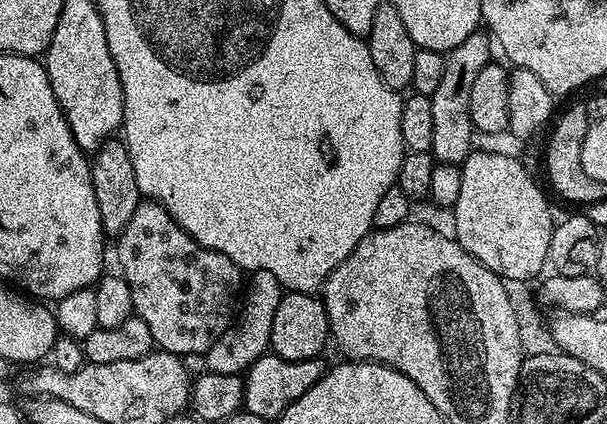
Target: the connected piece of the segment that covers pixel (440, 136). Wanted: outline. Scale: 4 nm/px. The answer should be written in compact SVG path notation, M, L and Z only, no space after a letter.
M477 29L473 35L466 37L466 41L462 41L462 45L458 45L445 54L446 70L444 70L442 82L430 96L432 100L430 114L434 116L434 145L430 154L436 163L463 164L474 150L474 144L472 144L474 128L468 112L470 92L479 71L486 69L486 65L493 58L492 51L494 52L494 47L489 36L483 30Z

